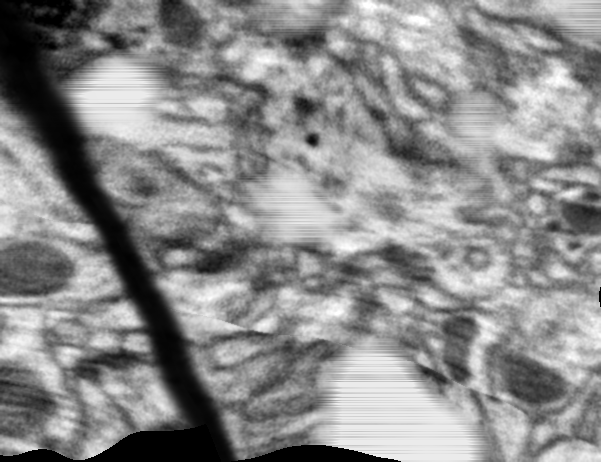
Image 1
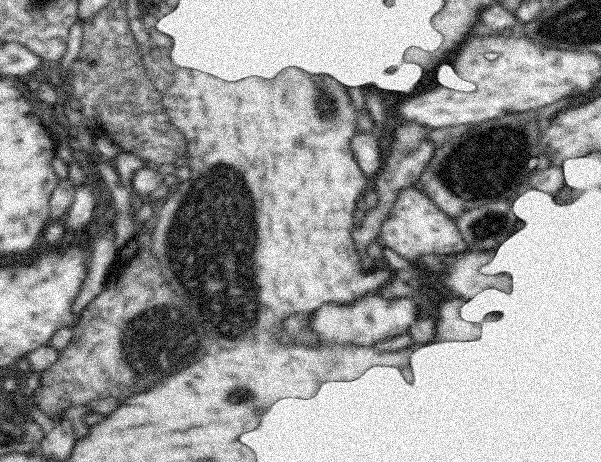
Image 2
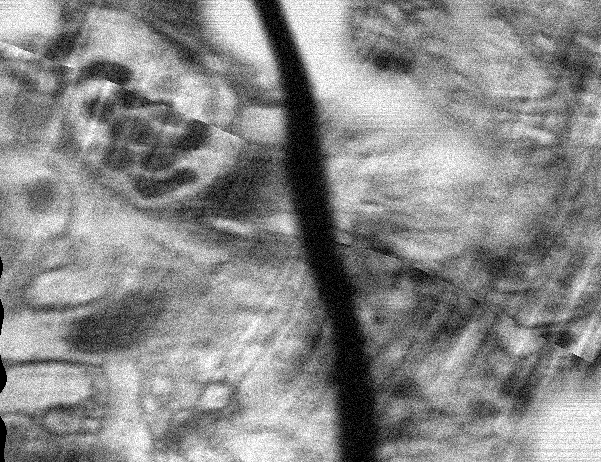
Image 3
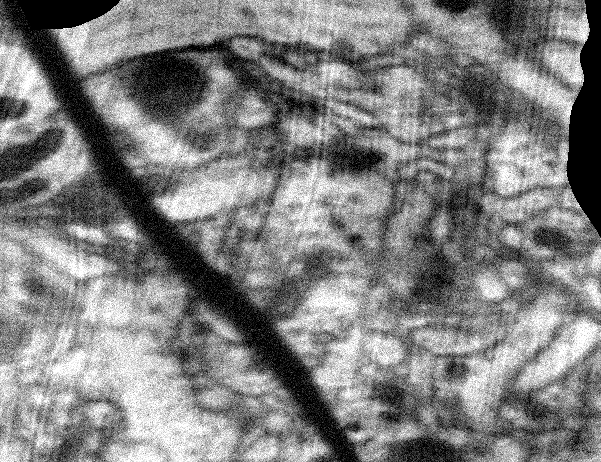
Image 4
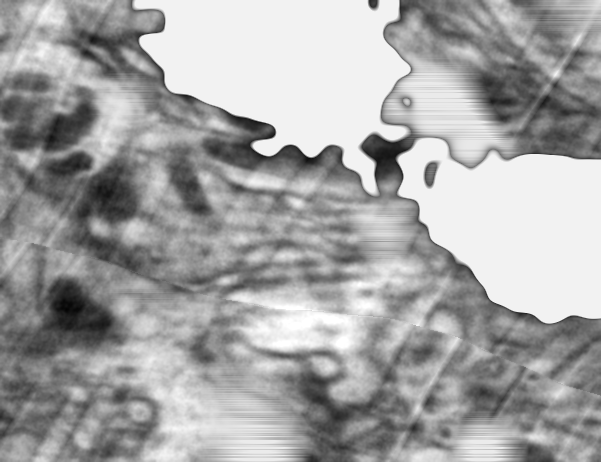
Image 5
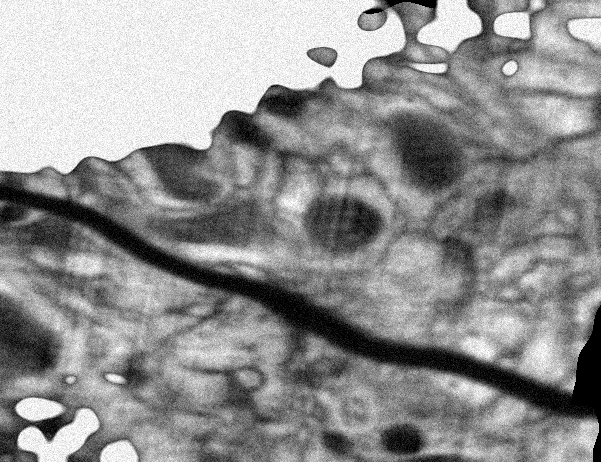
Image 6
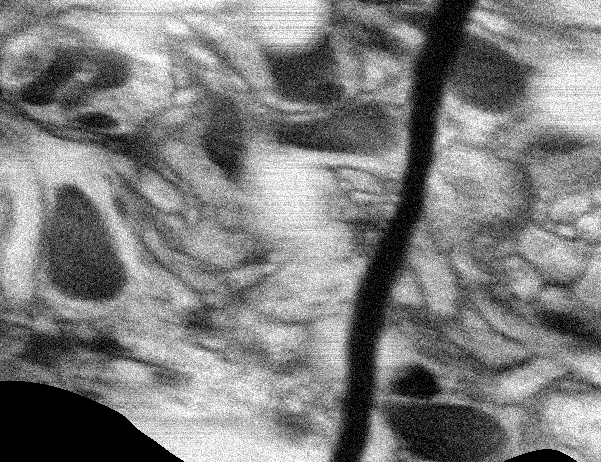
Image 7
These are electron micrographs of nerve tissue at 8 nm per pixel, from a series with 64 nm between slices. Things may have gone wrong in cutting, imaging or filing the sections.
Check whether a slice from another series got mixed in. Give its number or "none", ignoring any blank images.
2

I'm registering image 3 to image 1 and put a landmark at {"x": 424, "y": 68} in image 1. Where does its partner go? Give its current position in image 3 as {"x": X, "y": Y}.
{"x": 507, "y": 90}

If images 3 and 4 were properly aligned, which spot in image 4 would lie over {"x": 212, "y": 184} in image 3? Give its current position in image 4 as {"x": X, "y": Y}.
{"x": 66, "y": 190}

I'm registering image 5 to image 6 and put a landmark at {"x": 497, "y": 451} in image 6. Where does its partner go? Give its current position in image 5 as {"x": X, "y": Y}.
{"x": 566, "y": 443}

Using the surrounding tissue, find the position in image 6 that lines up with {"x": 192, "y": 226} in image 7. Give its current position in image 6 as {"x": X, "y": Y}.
{"x": 117, "y": 282}

